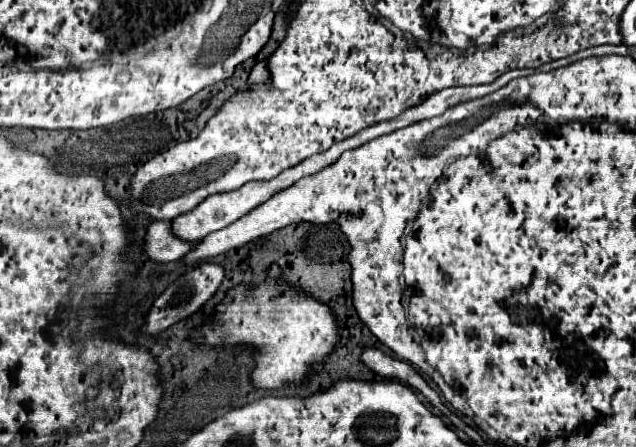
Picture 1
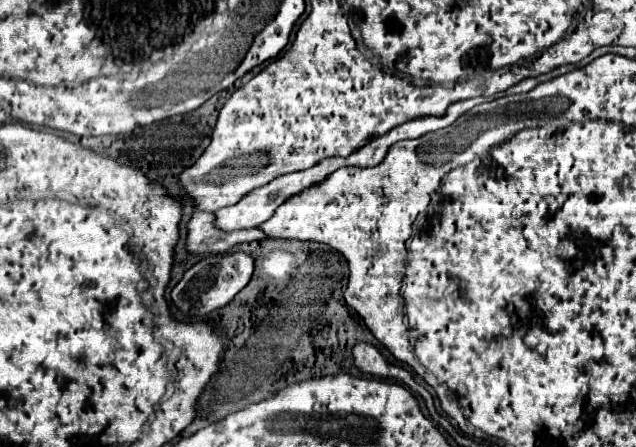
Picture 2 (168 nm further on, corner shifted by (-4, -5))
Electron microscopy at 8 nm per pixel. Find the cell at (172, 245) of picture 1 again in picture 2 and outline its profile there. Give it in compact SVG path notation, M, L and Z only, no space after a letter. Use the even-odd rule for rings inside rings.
M208 211L194 213L194 217L188 223L188 241L186 241L186 249L190 253L216 255L216 253L226 253L246 241L266 239L266 233L258 227L236 229L230 233L222 231L220 227L214 225L214 219L216 219L214 213L208 213Z

